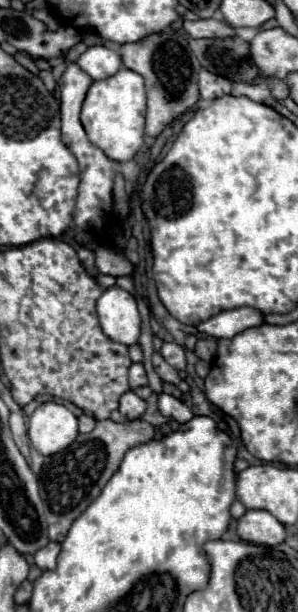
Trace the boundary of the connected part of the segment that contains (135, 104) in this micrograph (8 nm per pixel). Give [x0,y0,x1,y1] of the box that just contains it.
[80,67,146,161]

